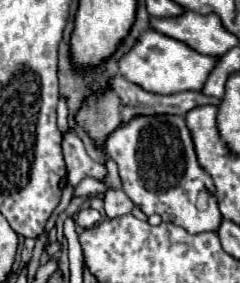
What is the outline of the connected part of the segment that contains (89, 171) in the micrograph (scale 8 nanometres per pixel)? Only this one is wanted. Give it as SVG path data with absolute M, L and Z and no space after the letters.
M67 131L67 135L63 137L63 155L67 163L67 179L73 187L77 187L85 177L93 177L99 181L107 177L107 167L103 163L95 163L85 153L81 139L73 131Z

